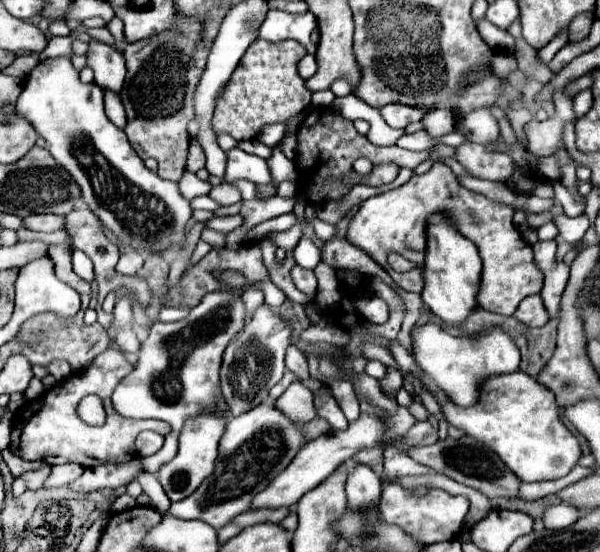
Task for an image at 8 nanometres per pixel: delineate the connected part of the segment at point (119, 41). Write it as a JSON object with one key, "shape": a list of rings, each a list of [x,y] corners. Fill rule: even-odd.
{"shape":[[[113,18],[113,20],[107,24],[107,28],[109,28],[109,32],[113,34],[115,48],[117,48],[119,52],[123,52],[125,46],[127,46],[127,42],[125,42],[125,34],[123,34],[123,24],[121,24],[121,20],[119,20],[119,18]]]}

